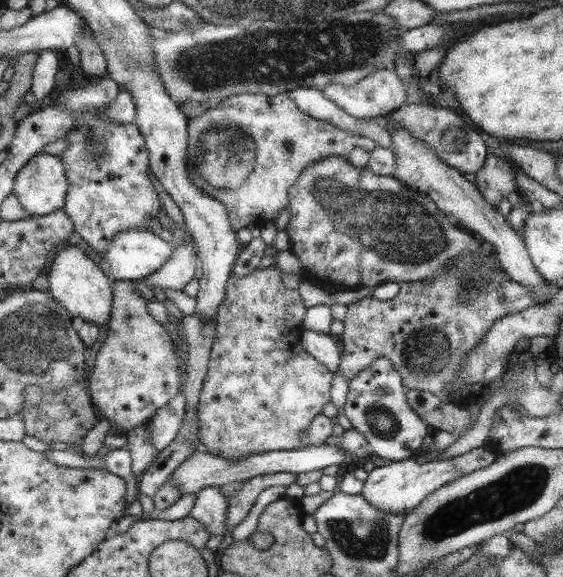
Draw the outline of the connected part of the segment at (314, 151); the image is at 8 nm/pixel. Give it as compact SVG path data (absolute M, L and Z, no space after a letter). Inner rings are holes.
M286 92L276 96L244 93L215 102L187 101L180 103L179 107L189 119L186 171L191 184L224 204L234 233L248 227L250 223L263 226L274 222L282 209L288 209L289 189L297 183L309 165L334 155L346 157L358 147L370 153L377 146L377 142L368 136L355 136L351 132L340 131L329 121L302 113Z

